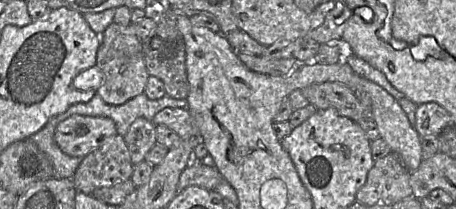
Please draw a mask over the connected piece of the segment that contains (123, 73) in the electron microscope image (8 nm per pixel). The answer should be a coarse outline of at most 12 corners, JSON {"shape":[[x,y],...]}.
{"shape":[[101,43],[97,93],[122,105],[143,94],[150,74],[143,54],[110,57]]}

